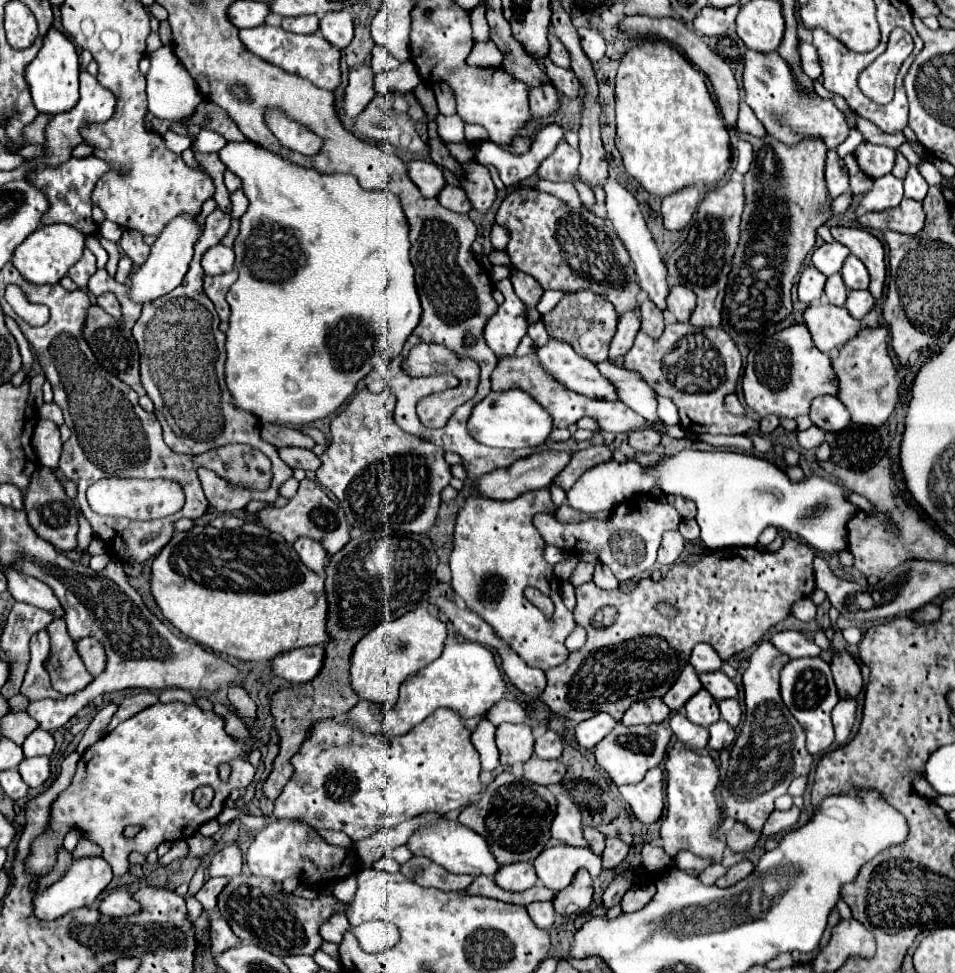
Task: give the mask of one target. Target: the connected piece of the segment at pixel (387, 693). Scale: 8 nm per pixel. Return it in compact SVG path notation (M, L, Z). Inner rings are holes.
M415 608L397 620L379 624L367 636L363 636L353 650L351 688L361 700L375 702L385 708L395 706L403 680L439 658L445 638L447 626L439 618L431 616L427 608Z

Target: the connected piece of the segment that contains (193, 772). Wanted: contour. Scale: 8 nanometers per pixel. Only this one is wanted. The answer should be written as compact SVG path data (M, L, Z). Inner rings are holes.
M157 702L145 708L141 714L135 714L133 718L121 722L111 734L103 736L91 748L85 750L73 776L73 784L57 798L57 804L53 806L53 824L61 824L61 832L47 832L45 840L37 840L37 844L33 844L33 856L29 856L27 860L29 872L33 874L33 878L37 878L39 874L45 874L49 872L49 868L53 868L53 852L57 852L57 844L63 844L63 836L69 828L81 830L81 834L87 834L89 840L97 842L103 848L103 858L111 864L115 876L121 876L129 870L129 852L141 852L147 856L165 840L175 842L193 836L201 824L219 816L233 788L239 790L253 782L255 768L249 764L249 754L257 748L255 742L255 736L247 736L243 740L229 736L225 732L225 720L213 710L201 710L195 702ZM223 762L229 762L233 766L233 772L227 782L221 782L217 774L217 768ZM203 784L215 790L215 798L207 808L199 808L193 802L193 792ZM129 824L141 826L139 834L131 840L123 836L123 828Z

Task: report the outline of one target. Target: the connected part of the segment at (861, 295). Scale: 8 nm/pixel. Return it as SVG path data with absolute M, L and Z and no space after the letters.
M853 290L849 292L847 302L845 302L845 308L857 320L861 320L869 310L873 310L873 306L875 306L875 298L871 296L869 290Z

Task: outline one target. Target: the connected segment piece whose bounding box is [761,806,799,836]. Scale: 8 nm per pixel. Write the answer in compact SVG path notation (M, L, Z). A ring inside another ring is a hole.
M795 806L791 810L785 810L785 812L773 810L771 816L767 818L767 824L763 824L763 830L761 832L765 836L773 836L777 832L783 832L783 830L791 828L797 820L799 820L799 808L795 808Z

